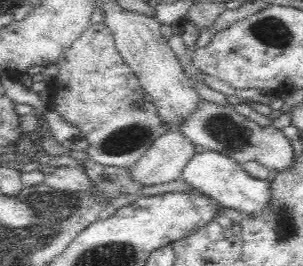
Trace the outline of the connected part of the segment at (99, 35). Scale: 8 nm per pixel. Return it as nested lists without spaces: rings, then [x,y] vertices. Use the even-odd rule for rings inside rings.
[[[91,23],[84,32],[56,60],[59,67],[58,78],[64,78],[64,88],[54,89],[56,100],[52,103],[52,112],[58,114],[64,122],[75,126],[84,136],[84,154],[100,164],[132,167],[144,156],[152,141],[171,128],[158,111],[158,105],[148,99],[146,89],[142,87],[138,77],[126,64],[118,52],[115,40],[110,31],[102,23]]]

